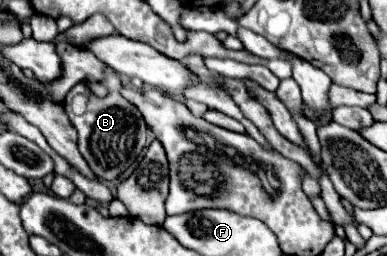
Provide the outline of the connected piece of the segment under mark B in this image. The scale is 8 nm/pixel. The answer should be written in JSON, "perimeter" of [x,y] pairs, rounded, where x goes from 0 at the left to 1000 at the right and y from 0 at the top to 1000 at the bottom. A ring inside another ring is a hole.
{"perimeter":[[[274,258],[269,313],[258,328],[279,344],[274,375],[248,375],[222,320],[207,320],[181,344],[160,414],[186,492],[202,508],[202,578],[227,648],[238,656],[238,672],[258,703],[300,703],[331,648],[351,633],[357,602],[377,570],[382,492],[372,484],[362,430],[341,398],[320,391],[320,375],[310,375],[315,320],[300,273]]]}

